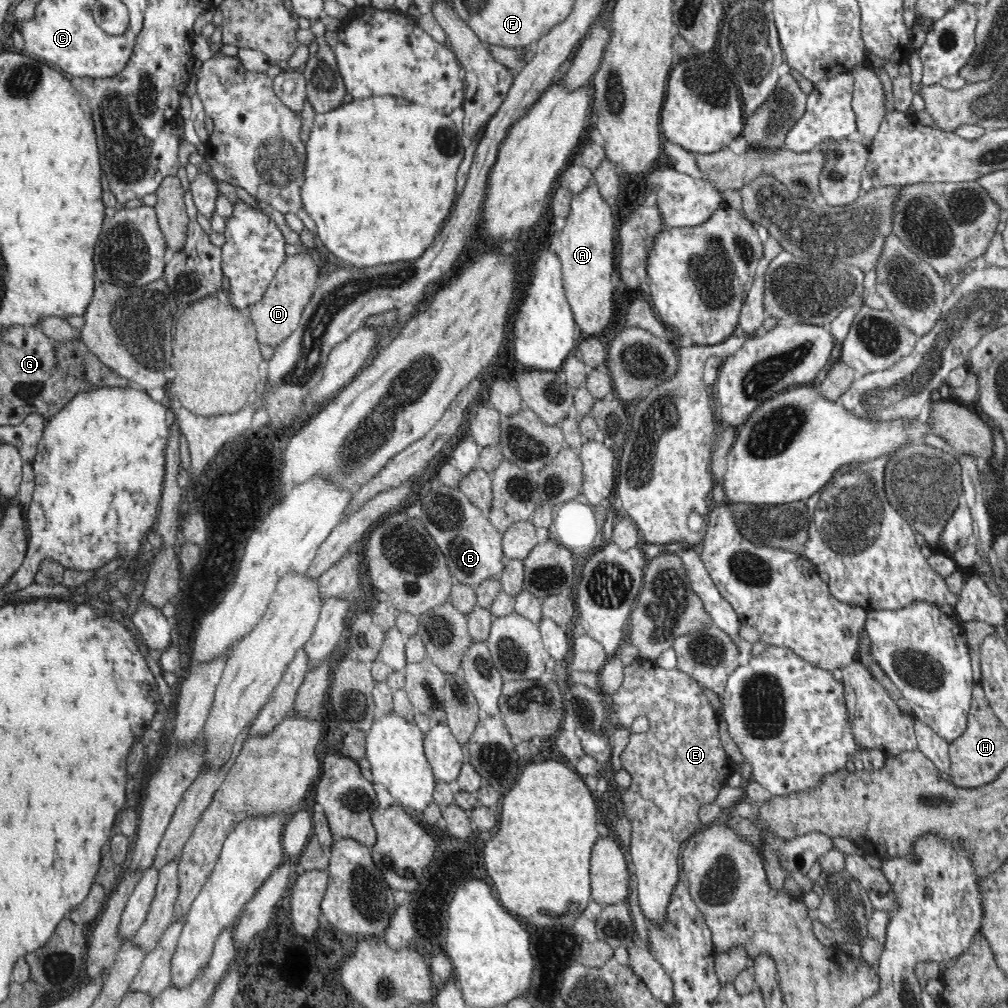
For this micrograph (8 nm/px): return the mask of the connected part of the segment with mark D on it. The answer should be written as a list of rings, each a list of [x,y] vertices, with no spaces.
[[[306,248],[306,252],[297,252],[295,255],[284,258],[276,276],[266,288],[264,296],[246,309],[246,313],[255,325],[257,340],[260,344],[275,349],[299,328],[302,310],[312,298],[319,278],[314,253],[309,249]]]

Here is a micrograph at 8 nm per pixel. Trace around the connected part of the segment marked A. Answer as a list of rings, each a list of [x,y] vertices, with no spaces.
[[[590,181],[589,185],[577,196],[572,196],[570,202],[570,214],[565,220],[564,229],[561,233],[556,234],[550,248],[557,254],[557,257],[562,263],[563,287],[569,302],[571,311],[573,312],[574,321],[578,324],[580,333],[586,339],[591,337],[609,336],[609,328],[614,319],[614,300],[612,299],[612,292],[615,289],[615,279],[617,277],[616,262],[616,243],[617,238],[617,224],[619,220],[611,207],[601,197],[599,188]]]

